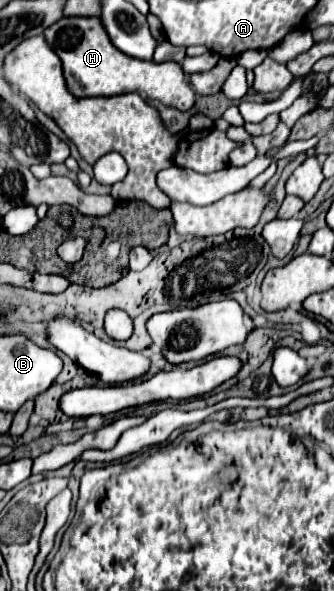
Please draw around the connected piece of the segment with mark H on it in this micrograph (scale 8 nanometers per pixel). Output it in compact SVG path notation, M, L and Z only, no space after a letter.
M64 16L44 30L44 38L46 44L62 60L62 70L64 70L68 90L78 98L138 92L142 98L158 100L164 106L172 106L178 110L190 110L194 106L196 94L192 86L186 82L184 72L176 62L158 64L158 62L142 62L138 58L126 56L124 52L114 48L100 18Z

